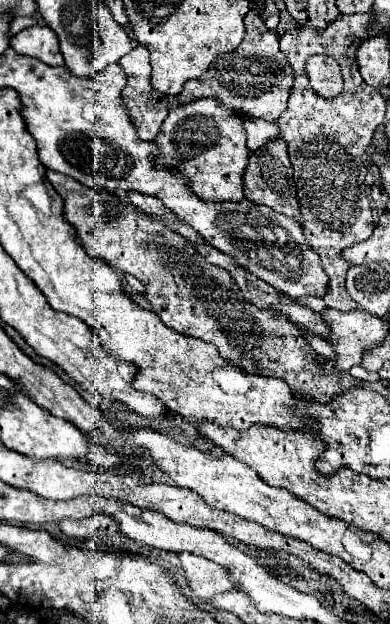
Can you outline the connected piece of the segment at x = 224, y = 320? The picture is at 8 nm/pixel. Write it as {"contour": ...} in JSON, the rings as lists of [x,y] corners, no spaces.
{"contour":[[[46,171],[46,175],[52,187],[64,199],[64,215],[76,227],[78,235],[84,239],[88,253],[142,281],[146,285],[144,299],[152,305],[152,311],[170,329],[212,343],[214,347],[218,347],[218,353],[228,363],[234,363],[246,373],[258,373],[258,375],[262,373],[266,377],[284,379],[290,385],[292,393],[300,397],[308,397],[310,401],[328,403],[332,397],[336,397],[336,393],[344,393],[344,389],[366,387],[364,381],[354,379],[348,373],[338,373],[332,361],[324,359],[322,355],[316,355],[310,349],[304,349],[308,347],[308,343],[304,341],[304,337],[298,333],[294,325],[288,325],[288,321],[284,321],[284,317],[280,317],[278,313],[268,313],[268,309],[256,309],[256,305],[244,301],[244,297],[240,297],[240,289],[236,289],[236,281],[232,281],[232,277],[228,277],[224,269],[216,269],[216,265],[208,265],[204,257],[196,257],[196,249],[192,249],[192,243],[186,237],[170,231],[162,223],[152,221],[144,211],[140,211],[130,201],[118,201],[118,197],[112,191],[98,191],[86,187],[68,175],[52,173],[52,171]]]}

